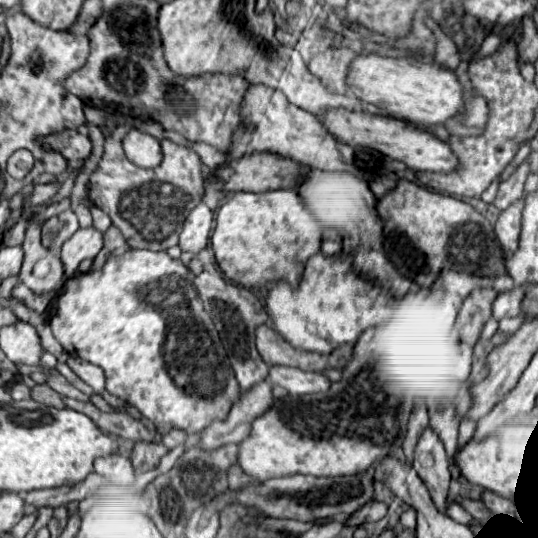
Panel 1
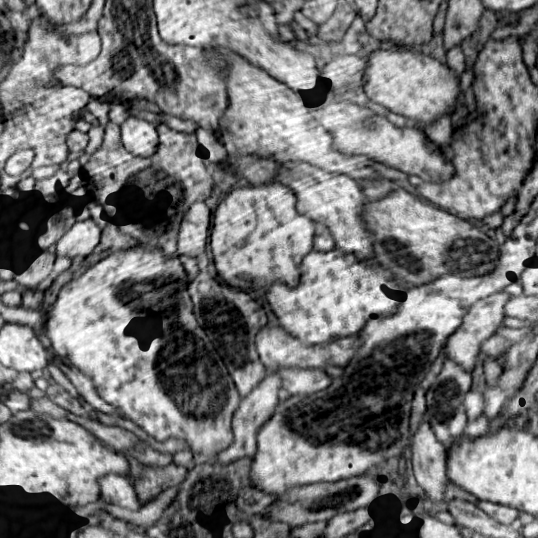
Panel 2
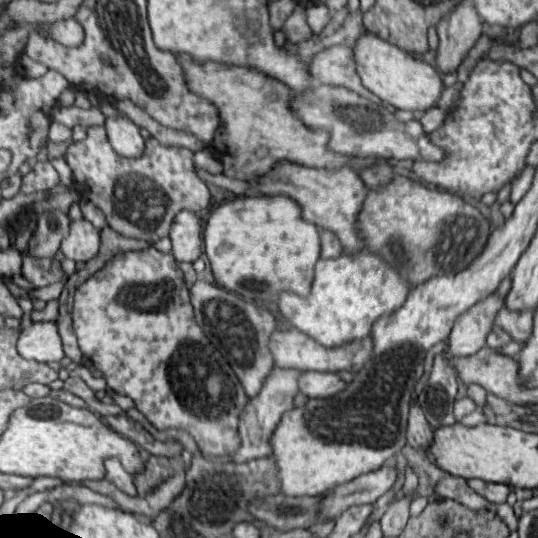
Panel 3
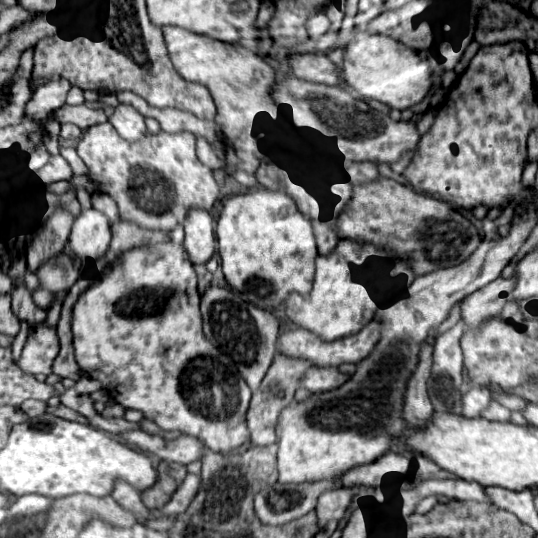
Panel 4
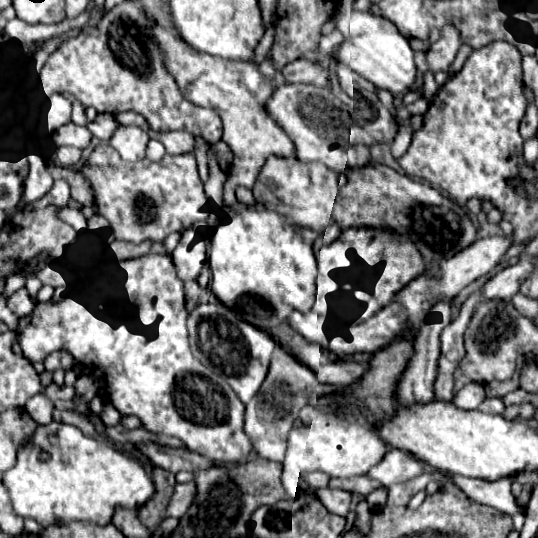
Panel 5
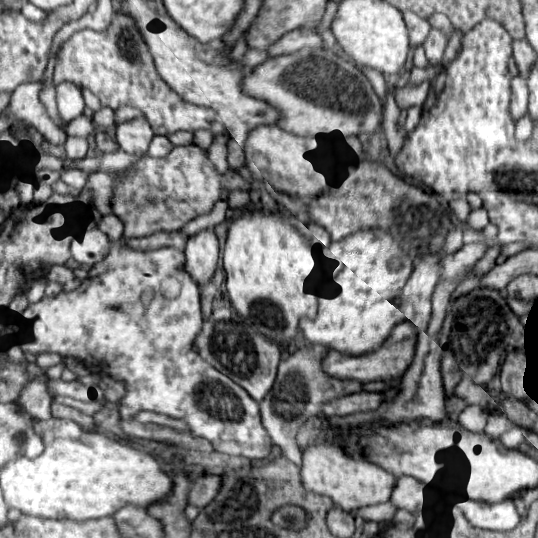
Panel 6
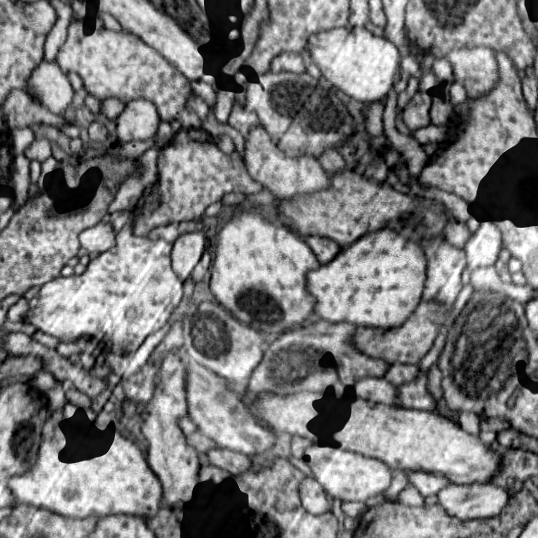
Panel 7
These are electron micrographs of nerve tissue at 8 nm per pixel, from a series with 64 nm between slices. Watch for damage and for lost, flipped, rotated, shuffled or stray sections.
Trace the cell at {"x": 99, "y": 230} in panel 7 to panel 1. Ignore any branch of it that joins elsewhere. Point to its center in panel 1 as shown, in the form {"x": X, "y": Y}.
{"x": 84, "y": 243}

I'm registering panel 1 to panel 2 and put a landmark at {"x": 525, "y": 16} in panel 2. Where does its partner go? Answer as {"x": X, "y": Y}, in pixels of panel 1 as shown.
{"x": 522, "y": 24}

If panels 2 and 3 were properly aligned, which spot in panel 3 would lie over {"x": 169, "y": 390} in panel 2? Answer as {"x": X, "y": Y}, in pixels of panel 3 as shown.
{"x": 176, "y": 386}

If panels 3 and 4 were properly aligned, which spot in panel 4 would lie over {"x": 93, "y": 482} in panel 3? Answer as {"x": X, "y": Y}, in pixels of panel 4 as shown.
{"x": 90, "y": 495}

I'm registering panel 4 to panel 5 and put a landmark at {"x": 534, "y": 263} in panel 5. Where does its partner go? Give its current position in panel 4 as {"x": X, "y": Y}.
{"x": 530, "y": 272}

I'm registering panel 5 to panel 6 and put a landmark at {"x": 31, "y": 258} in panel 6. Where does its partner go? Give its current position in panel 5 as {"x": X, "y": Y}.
{"x": 29, "y": 258}

